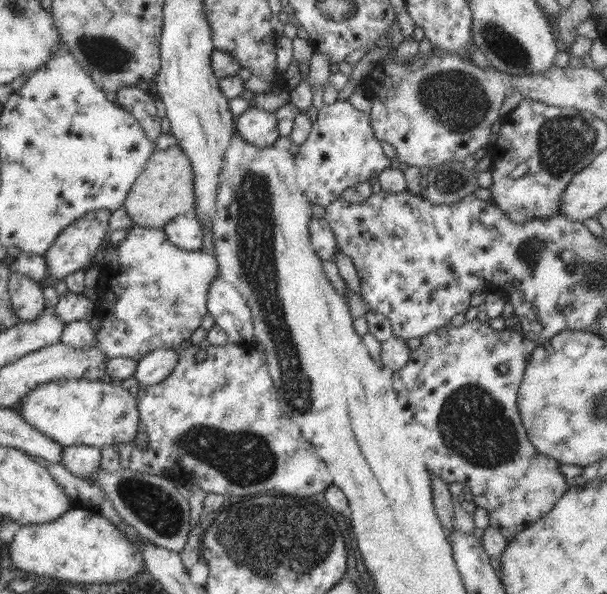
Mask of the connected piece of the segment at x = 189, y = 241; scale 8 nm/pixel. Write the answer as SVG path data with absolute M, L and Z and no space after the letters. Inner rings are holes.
M178 215L163 227L168 240L178 248L198 251L204 244L202 223L195 216Z

